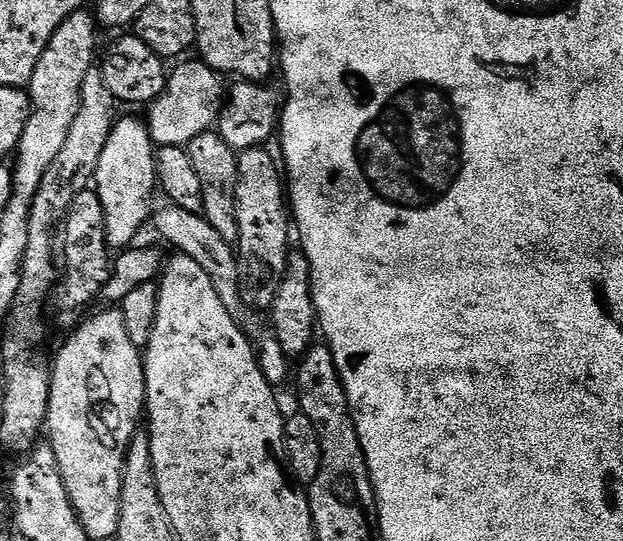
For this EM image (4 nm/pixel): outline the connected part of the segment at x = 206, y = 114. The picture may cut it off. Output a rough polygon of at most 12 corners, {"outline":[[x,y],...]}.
{"outline":[[200,58],[182,59],[148,105],[154,145],[210,131],[227,95]]}

